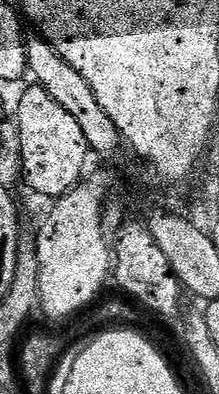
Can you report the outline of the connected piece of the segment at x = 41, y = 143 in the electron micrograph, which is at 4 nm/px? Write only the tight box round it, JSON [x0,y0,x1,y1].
[19,84,90,200]

